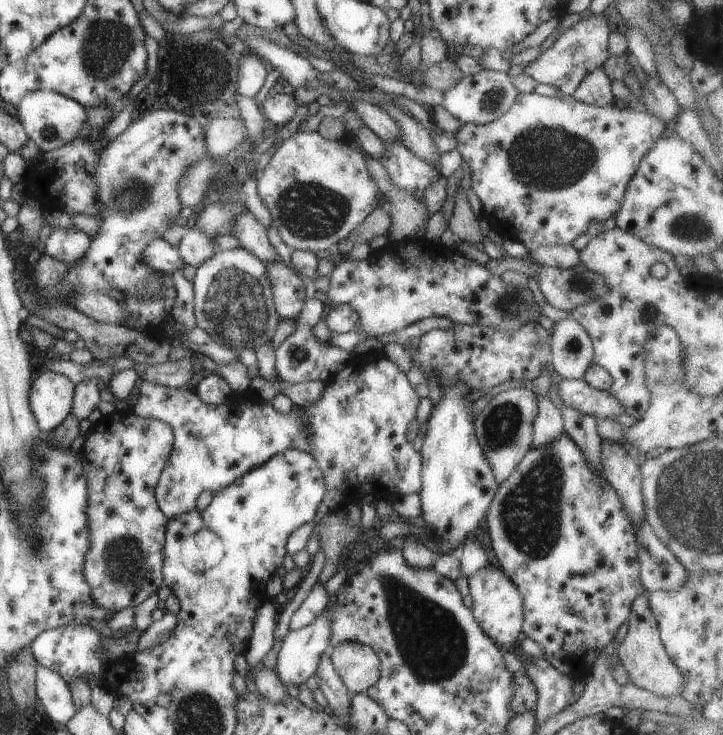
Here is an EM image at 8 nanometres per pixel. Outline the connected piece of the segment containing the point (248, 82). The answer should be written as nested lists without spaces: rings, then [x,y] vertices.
[[[244,50],[238,60],[238,94],[254,98],[269,73],[267,62],[261,56]]]

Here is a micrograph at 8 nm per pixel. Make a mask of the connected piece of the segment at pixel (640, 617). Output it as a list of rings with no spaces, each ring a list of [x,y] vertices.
[[[646,591],[638,595],[632,603],[628,630],[617,649],[619,662],[628,672],[628,680],[634,686],[661,697],[681,695],[681,686],[685,683],[685,678],[665,649],[656,617],[649,605],[649,596],[650,593]]]

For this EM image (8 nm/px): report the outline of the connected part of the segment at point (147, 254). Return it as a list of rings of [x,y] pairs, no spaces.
[[[156,237],[146,245],[141,254],[141,262],[145,262],[158,273],[172,273],[183,269],[183,262],[177,247],[171,246],[163,237]]]

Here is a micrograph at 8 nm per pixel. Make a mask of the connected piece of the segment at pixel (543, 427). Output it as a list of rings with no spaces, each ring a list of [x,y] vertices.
[[[538,395],[539,413],[533,422],[533,439],[531,447],[544,446],[553,441],[565,430],[561,409],[548,395]]]

